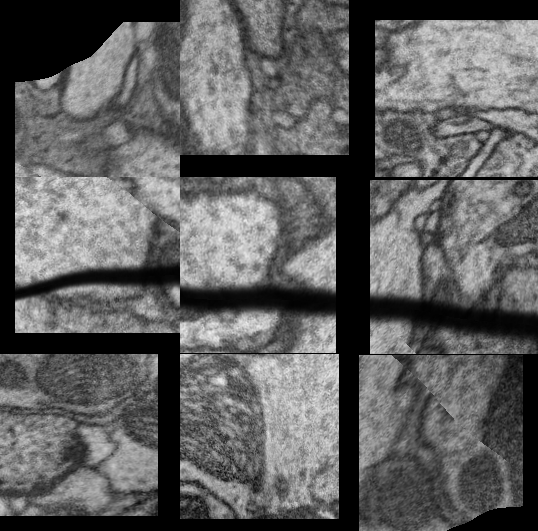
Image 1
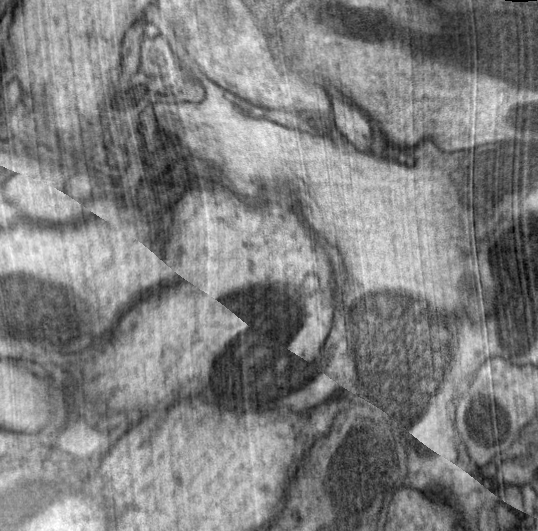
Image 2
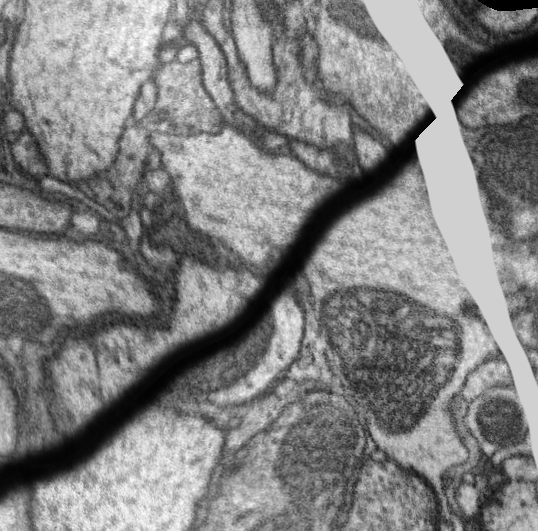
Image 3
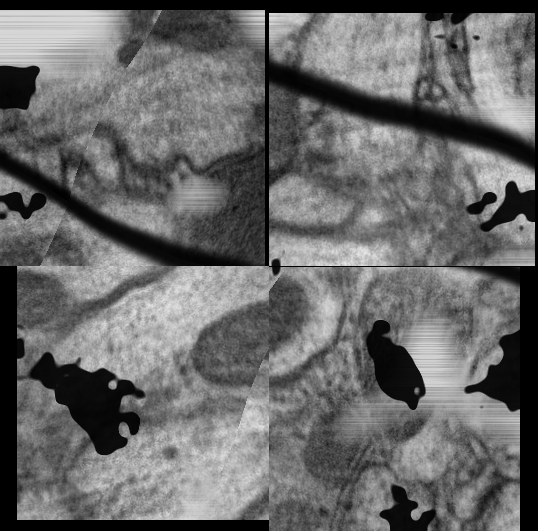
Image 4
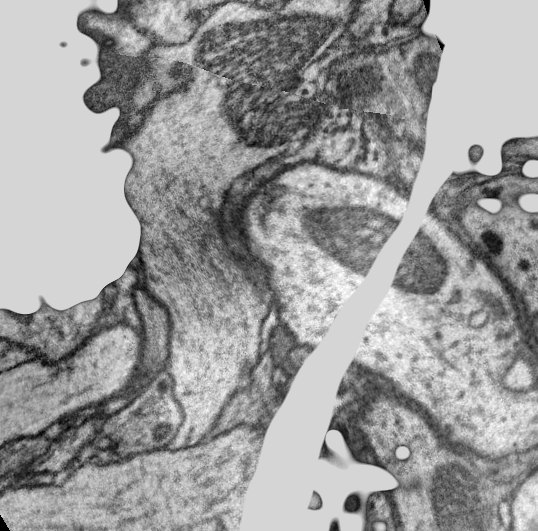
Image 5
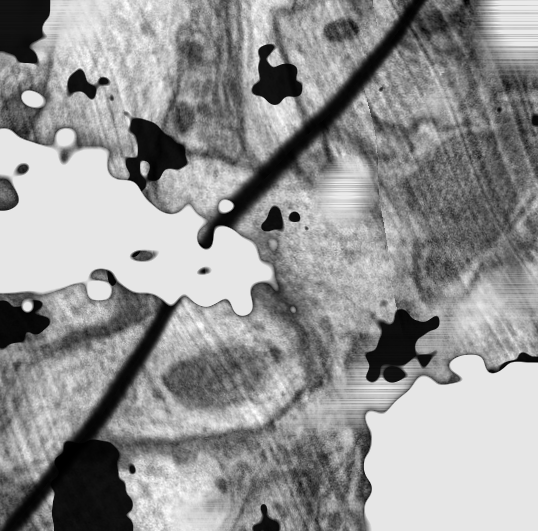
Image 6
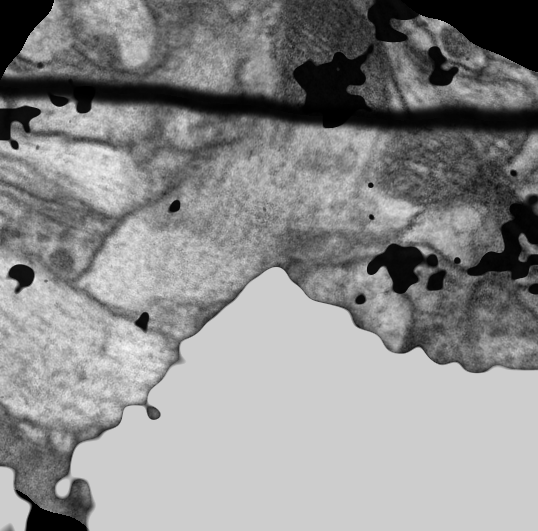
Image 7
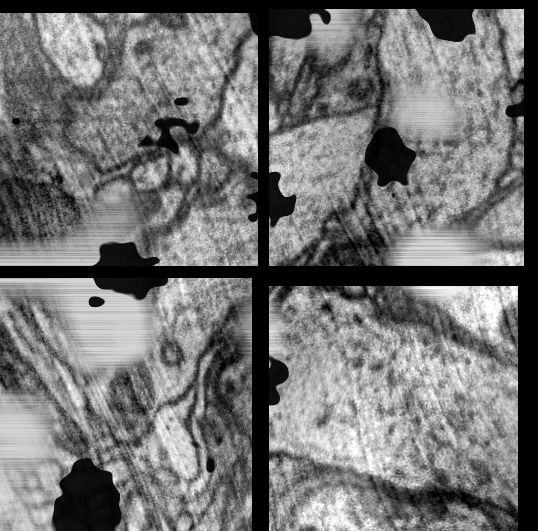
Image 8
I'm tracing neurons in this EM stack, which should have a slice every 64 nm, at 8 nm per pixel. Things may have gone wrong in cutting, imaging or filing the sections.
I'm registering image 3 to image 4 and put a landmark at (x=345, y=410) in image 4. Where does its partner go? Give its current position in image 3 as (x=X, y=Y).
(x=323, y=410)

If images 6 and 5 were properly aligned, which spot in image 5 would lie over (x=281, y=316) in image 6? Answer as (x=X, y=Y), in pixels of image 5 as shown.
(x=265, y=217)

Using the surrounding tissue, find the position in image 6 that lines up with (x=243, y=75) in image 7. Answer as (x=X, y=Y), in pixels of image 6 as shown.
(x=422, y=124)

